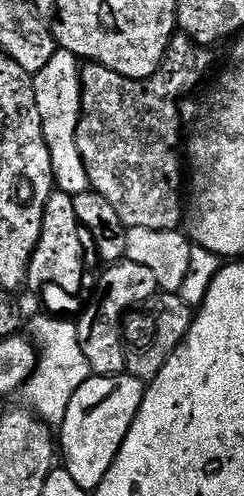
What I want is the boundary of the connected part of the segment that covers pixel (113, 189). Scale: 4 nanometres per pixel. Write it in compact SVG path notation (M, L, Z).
M174 34L169 48L165 54L165 60L161 63L161 68L149 79L124 79L119 73L109 71L97 63L86 62L81 69L81 120L77 126L77 148L79 157L85 166L85 172L89 178L89 185L92 190L98 191L107 201L111 201L111 206L115 213L119 213L119 221L123 221L125 228L135 229L167 229L168 231L178 230L183 223L183 151L177 146L183 143L183 124L181 122L181 102L186 97L194 94L193 90L205 79L205 74L213 67L214 52L207 47L200 47L195 41L191 41L185 35Z

